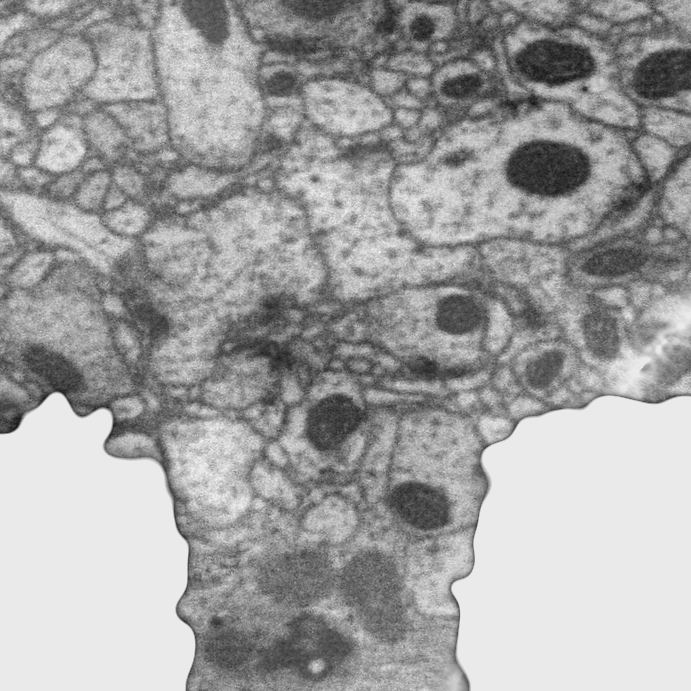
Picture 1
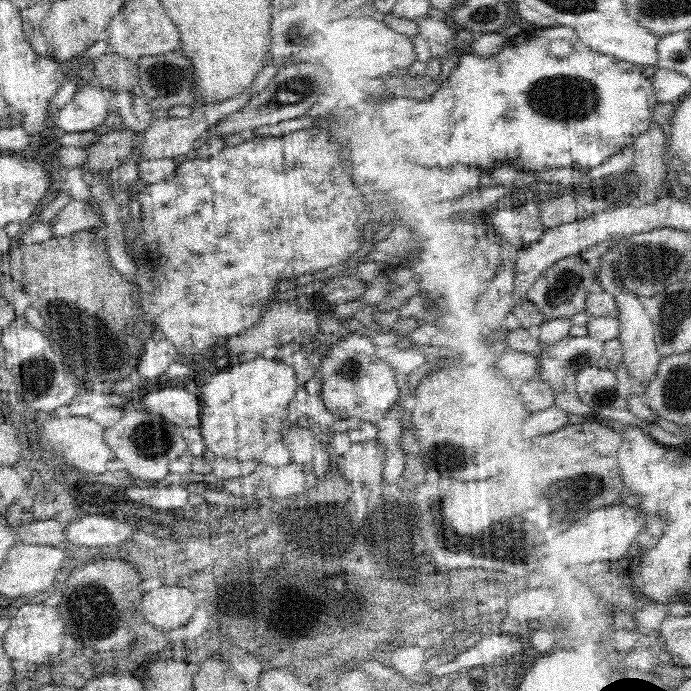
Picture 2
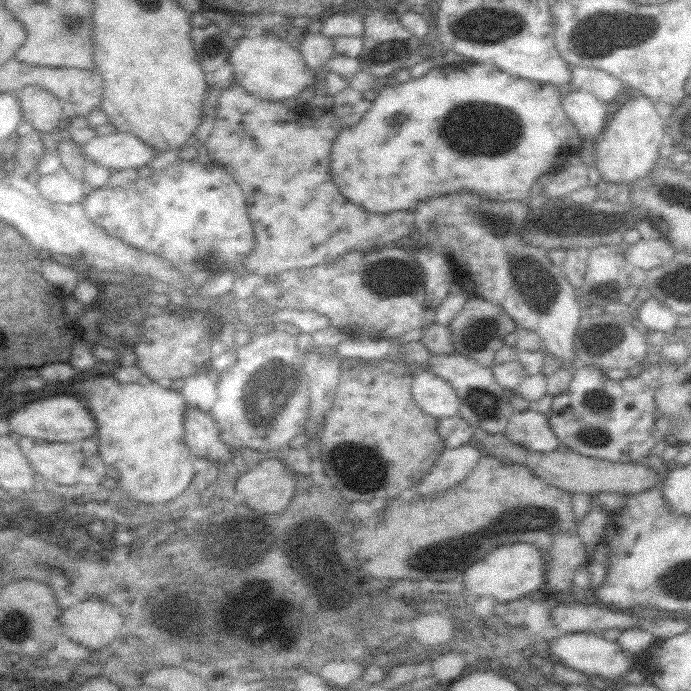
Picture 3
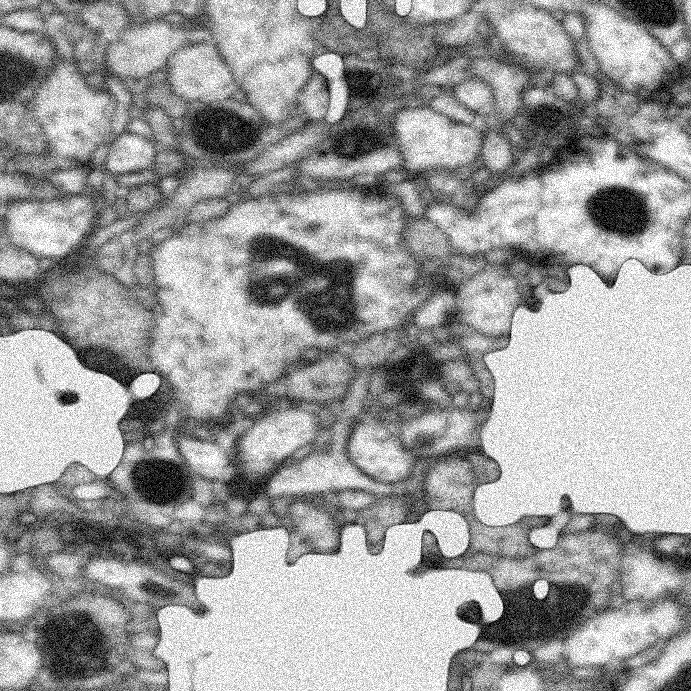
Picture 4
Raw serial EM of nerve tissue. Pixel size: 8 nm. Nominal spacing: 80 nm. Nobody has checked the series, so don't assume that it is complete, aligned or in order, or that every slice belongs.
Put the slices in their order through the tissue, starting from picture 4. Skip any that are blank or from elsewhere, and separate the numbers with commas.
4, 2, 1, 3

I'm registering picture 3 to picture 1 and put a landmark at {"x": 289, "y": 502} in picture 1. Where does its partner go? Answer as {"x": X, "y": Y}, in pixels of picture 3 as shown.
{"x": 229, "y": 466}

